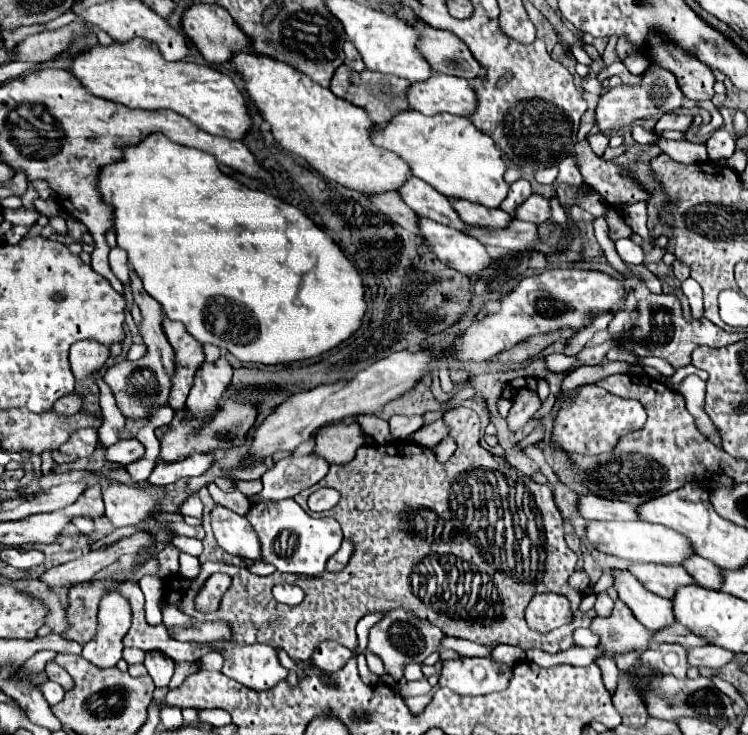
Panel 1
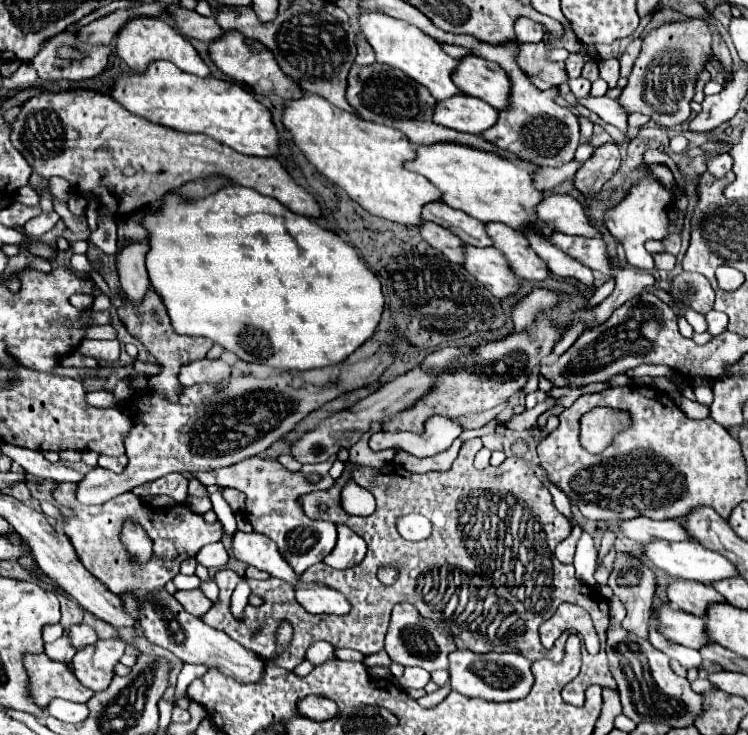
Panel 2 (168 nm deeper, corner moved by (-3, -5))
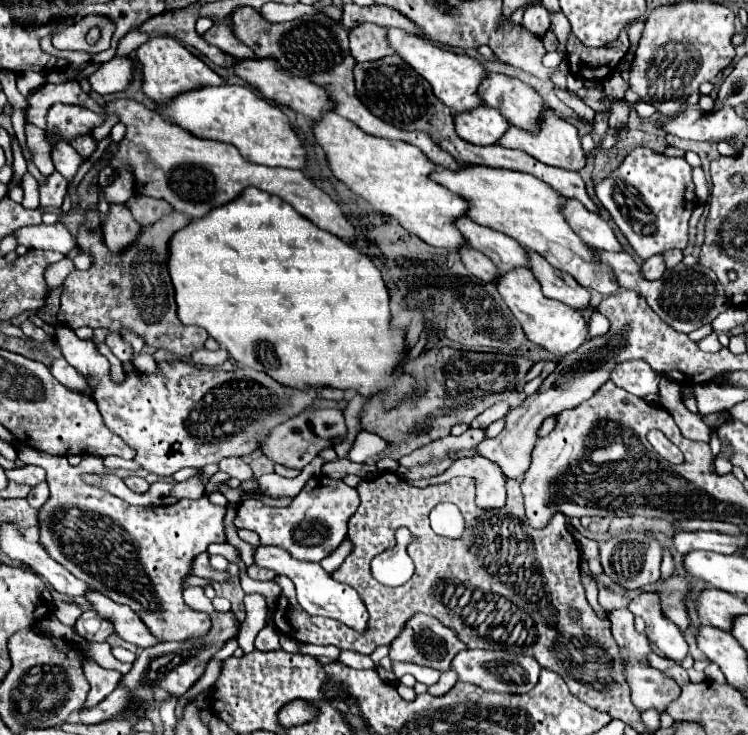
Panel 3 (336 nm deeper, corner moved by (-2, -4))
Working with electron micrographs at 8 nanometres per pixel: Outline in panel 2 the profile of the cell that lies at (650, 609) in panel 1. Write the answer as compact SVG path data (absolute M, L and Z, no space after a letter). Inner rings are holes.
M660 604L656 612L656 620L660 634L666 636L670 642L696 650L710 642L704 634L704 620L700 616L674 610L670 604Z

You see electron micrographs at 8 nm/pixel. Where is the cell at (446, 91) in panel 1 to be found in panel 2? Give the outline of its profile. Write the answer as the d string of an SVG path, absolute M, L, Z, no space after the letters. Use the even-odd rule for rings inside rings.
M460 92L434 104L434 122L458 132L480 134L496 122L496 108Z

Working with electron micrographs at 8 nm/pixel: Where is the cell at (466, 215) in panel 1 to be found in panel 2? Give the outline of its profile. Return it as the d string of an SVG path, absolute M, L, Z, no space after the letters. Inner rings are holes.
M488 222L486 232L492 238L492 246L504 254L514 274L526 280L544 280L550 276L546 264L536 256L536 252L532 252L528 240L520 230L500 222Z

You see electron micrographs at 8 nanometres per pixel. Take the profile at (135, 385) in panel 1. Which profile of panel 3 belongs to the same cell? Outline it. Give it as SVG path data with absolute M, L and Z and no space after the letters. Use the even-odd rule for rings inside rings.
M109 203L107 219L103 221L103 239L111 251L123 251L133 239L137 239L141 225L133 219L131 211L123 203Z

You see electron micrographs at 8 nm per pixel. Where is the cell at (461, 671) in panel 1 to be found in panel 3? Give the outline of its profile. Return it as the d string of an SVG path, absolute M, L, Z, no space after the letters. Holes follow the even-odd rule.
M467 649L461 651L451 665L457 675L459 681L467 681L467 683L475 683L485 691L499 691L499 693L527 693L537 685L539 679L539 671L541 667L535 663L535 659L527 657L527 655L513 655L509 651L485 651L485 649Z

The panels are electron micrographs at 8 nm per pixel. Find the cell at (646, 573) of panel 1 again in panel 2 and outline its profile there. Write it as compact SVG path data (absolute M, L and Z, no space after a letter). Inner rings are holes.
M674 580L666 586L668 602L684 612L704 616L706 606L712 602L724 602L724 598L702 582L688 582L688 580Z

